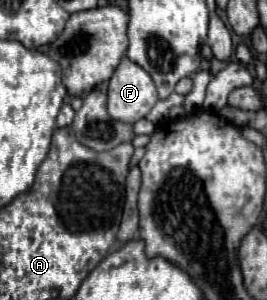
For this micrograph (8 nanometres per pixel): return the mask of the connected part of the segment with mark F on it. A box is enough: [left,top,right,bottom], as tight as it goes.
[107,57,159,123]

